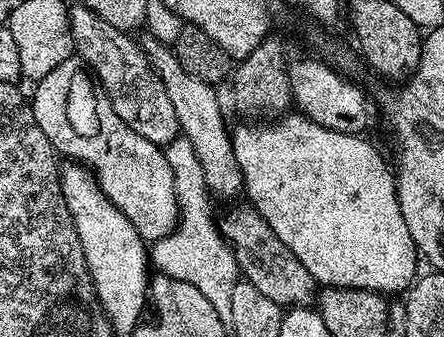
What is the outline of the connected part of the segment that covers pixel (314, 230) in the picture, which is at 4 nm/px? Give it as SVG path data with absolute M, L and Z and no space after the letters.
M287 112L269 124L246 124L250 126L233 127L230 135L234 146L236 161L243 174L244 194L250 197L249 205L267 220L272 232L291 249L300 263L311 272L318 284L323 287L339 286L340 288L360 288L361 290L375 290L383 296L398 296L410 289L419 277L418 262L420 255L418 245L412 240L412 232L408 232L408 224L404 224L404 212L400 212L398 203L398 188L396 174L388 163L382 159L382 154L362 134L345 134L333 131L332 128L321 127L301 112Z

